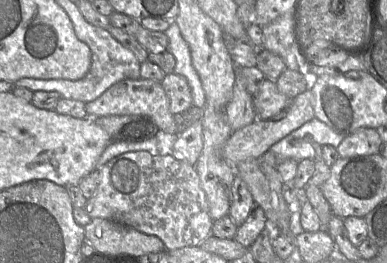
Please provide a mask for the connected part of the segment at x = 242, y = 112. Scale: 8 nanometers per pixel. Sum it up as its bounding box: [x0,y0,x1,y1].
[224,68,257,131]

